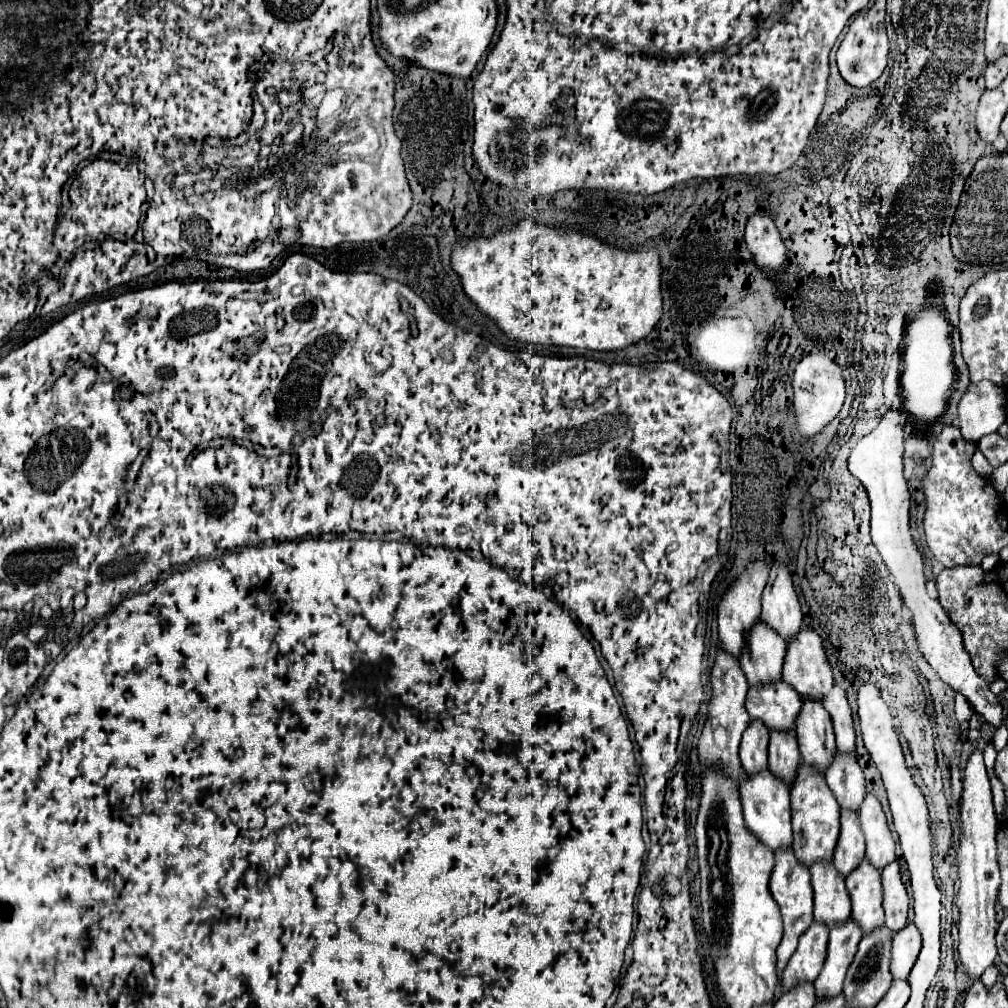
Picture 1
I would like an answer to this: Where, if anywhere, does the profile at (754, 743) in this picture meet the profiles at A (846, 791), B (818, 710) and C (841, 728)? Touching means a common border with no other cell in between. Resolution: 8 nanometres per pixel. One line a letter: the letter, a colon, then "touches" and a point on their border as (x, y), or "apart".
A: apart
B: apart
C: apart

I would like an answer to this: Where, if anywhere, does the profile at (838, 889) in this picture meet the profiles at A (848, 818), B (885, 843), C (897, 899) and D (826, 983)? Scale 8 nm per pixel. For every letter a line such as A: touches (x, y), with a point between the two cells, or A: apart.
A: touches (837, 870)
B: apart
C: apart
D: touches (840, 923)

